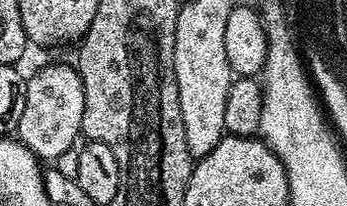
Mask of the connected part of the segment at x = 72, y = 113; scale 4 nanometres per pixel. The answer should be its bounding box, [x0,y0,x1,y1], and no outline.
[16,63,84,162]

